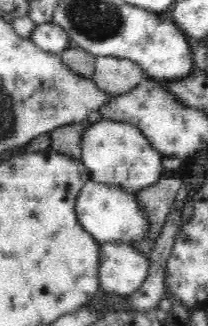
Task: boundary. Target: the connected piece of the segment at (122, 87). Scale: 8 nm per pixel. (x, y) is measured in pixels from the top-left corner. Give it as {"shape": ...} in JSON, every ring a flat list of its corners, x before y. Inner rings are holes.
{"shape":[[97,56,92,79,99,90,115,97,138,88,148,78,135,61,114,56]]}

